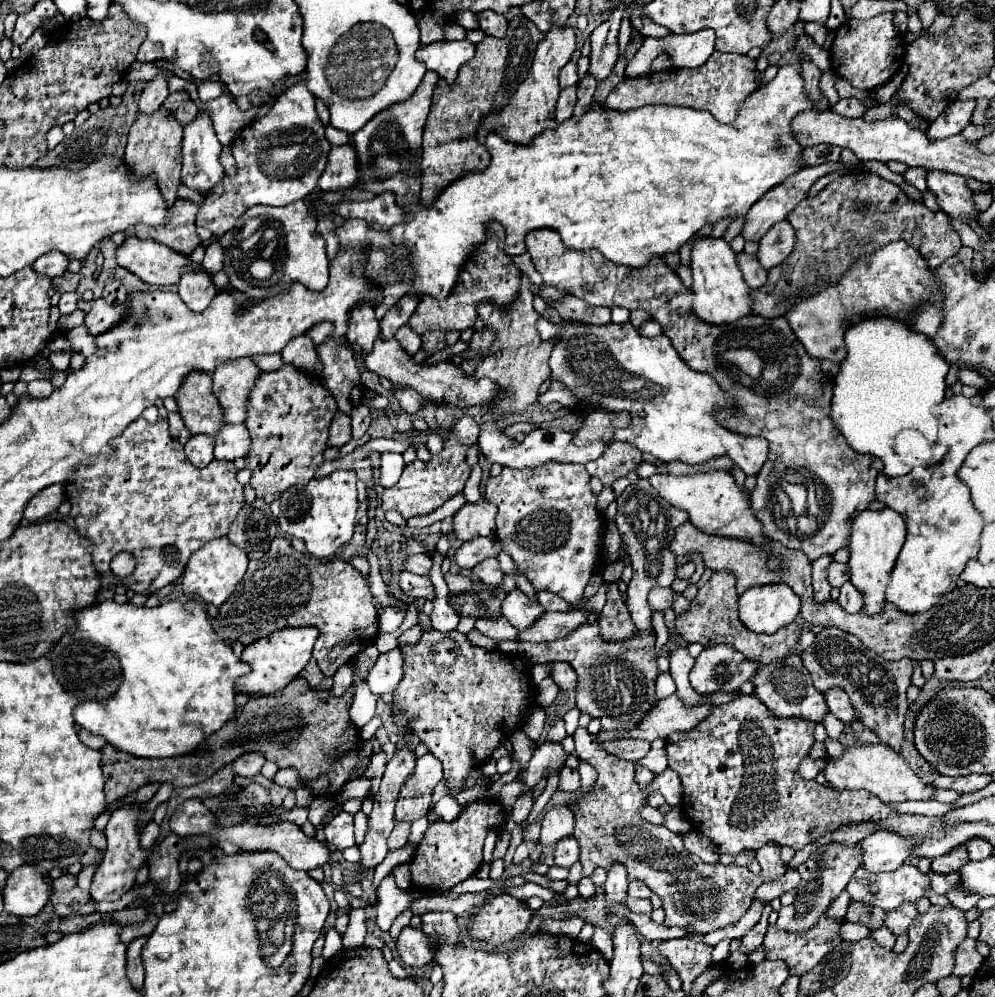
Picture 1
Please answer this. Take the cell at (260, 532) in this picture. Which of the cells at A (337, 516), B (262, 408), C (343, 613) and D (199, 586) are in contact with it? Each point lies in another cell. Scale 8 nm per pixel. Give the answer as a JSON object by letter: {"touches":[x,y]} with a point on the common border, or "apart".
{"A":{"touches":[277,525]},"B":{"touches":[263,500]},"C":{"touches":[269,545]},"D":{"touches":[237,547]}}

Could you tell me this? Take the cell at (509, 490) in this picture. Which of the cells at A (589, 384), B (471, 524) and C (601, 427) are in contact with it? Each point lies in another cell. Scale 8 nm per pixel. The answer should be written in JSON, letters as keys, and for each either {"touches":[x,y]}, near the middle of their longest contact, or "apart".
{"A":"apart","B":{"touches":[496,512]},"C":"apart"}

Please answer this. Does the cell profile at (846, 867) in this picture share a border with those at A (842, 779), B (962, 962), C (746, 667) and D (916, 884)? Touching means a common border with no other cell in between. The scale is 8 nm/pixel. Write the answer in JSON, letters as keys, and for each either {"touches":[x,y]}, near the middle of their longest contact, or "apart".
{"A":"apart","B":"apart","C":"apart","D":{"touches":[851,877]}}

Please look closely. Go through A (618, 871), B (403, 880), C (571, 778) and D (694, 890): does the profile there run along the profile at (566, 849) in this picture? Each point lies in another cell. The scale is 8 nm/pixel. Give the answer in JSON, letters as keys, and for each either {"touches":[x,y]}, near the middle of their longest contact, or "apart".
{"A":"apart","B":"apart","C":"apart","D":{"touches":[578,846]}}

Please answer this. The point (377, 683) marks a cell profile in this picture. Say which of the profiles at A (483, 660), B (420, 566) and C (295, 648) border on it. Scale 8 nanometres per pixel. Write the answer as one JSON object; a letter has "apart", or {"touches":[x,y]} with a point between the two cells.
{"A":{"touches":[403,669]},"B":"apart","C":"apart"}

